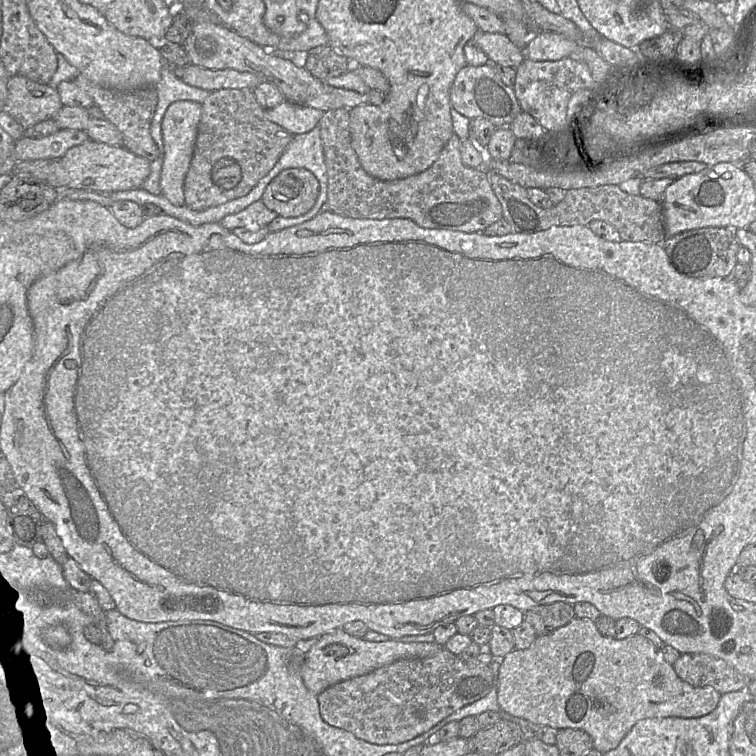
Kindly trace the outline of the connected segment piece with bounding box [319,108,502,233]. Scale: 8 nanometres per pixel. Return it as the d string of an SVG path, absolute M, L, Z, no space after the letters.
M337 108L323 112L319 128L328 178L327 211L357 219L407 218L422 228L465 233L483 232L489 225L502 219L501 204L491 187L486 170L477 170L462 162L461 139L455 134L427 170L406 178L383 181L369 175L356 155L351 143L349 109Z

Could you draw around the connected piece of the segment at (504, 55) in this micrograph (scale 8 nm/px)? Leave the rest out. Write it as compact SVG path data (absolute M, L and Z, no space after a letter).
M478 31L474 39L494 66L517 69L526 59L524 50L514 44L506 34Z

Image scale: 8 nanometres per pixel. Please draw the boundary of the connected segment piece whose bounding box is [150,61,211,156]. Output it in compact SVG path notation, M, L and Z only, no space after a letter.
M163 61L161 78L154 88L158 93L158 101L150 125L150 134L158 147L159 156L163 156L162 120L169 105L180 100L202 104L211 92L184 83L166 61Z

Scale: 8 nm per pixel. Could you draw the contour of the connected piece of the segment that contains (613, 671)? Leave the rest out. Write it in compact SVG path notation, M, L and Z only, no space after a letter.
M574 617L546 635L537 636L530 647L514 649L500 660L497 700L505 712L525 719L529 728L549 726L581 729L593 740L593 748L605 754L615 749L632 727L646 718L698 718L711 713L721 698L712 686L695 687L682 680L663 657L661 649L640 634L624 639L605 637L590 619Z

